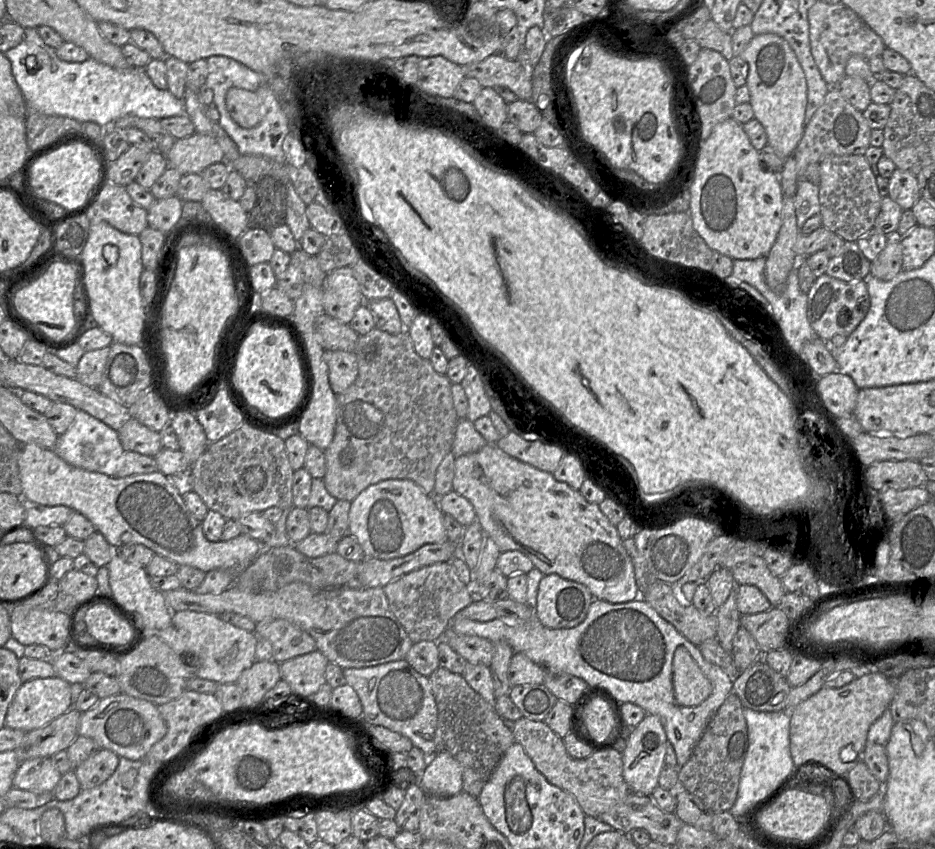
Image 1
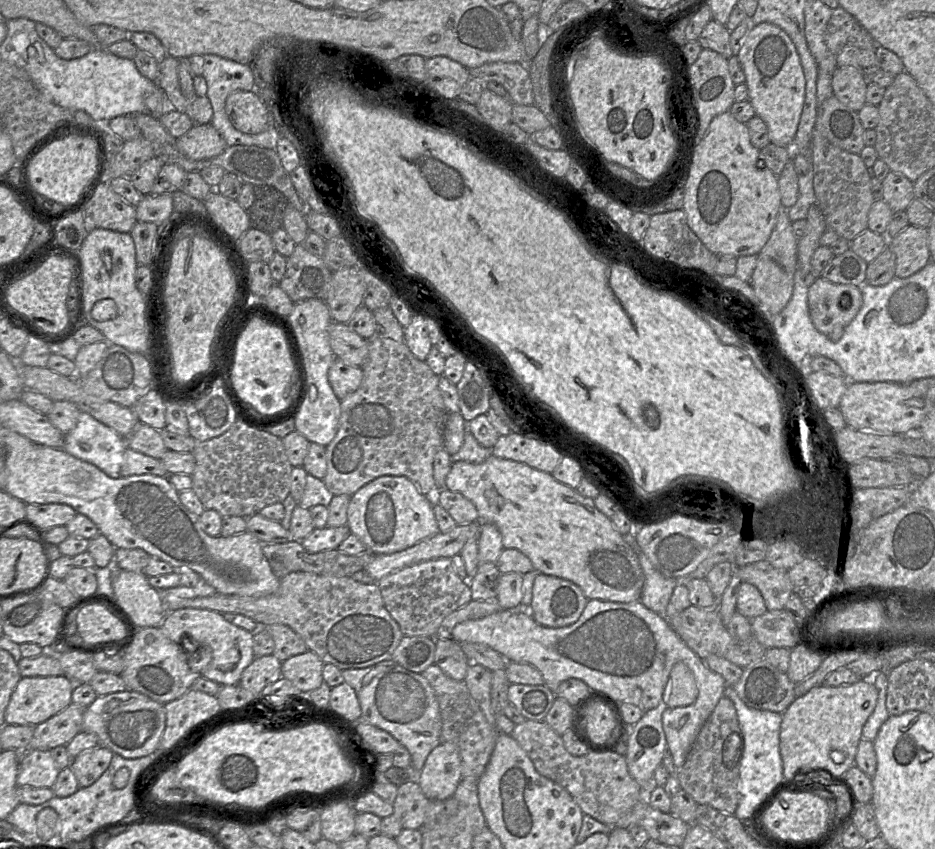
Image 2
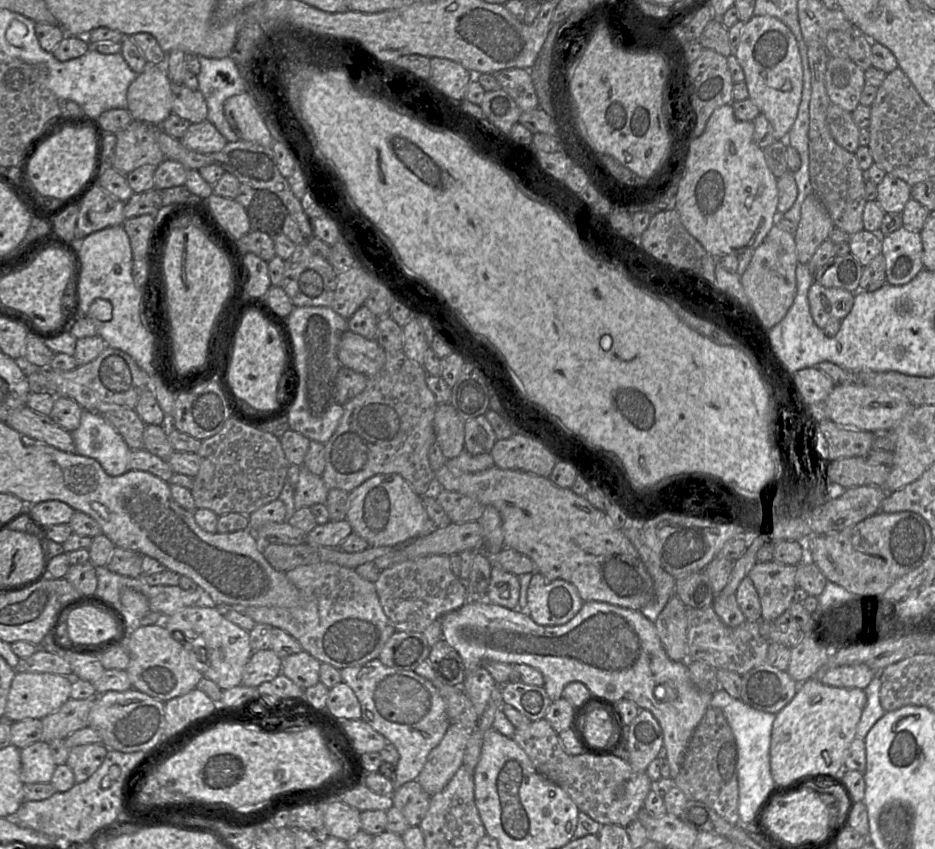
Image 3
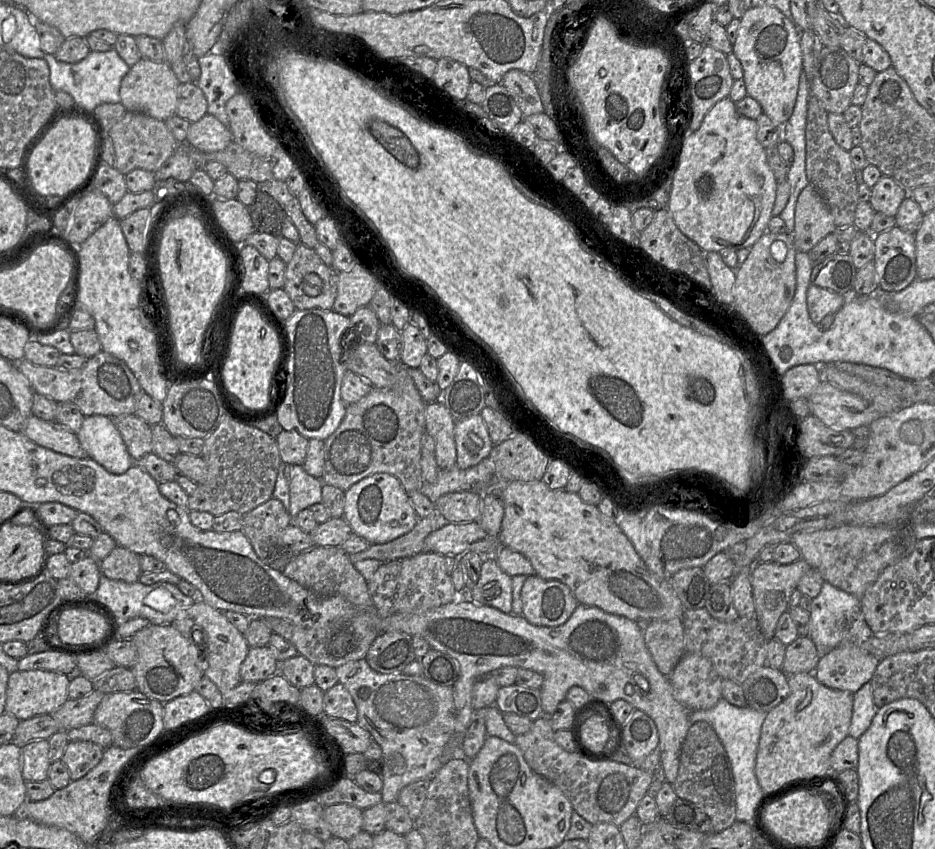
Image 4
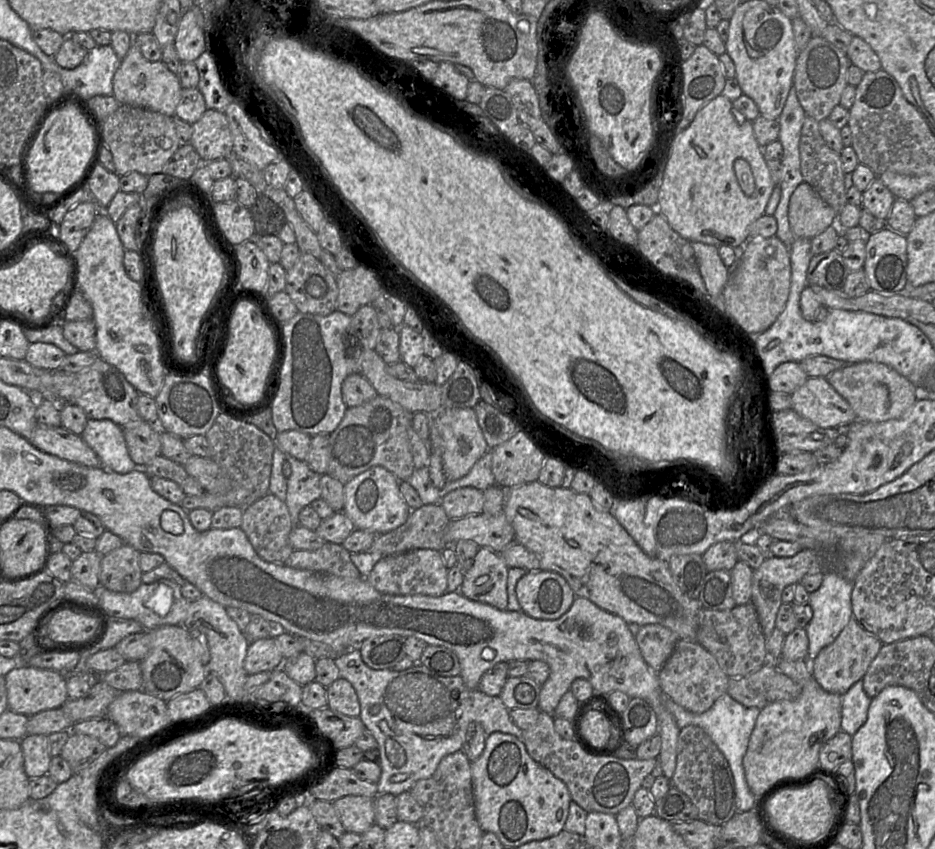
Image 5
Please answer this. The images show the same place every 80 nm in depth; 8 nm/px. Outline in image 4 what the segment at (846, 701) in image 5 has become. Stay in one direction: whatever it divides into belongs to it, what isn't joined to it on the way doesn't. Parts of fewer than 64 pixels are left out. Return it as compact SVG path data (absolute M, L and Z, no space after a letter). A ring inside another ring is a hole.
M871 682L865 683L853 694L853 712L849 735L859 738L869 728L879 708L873 700Z

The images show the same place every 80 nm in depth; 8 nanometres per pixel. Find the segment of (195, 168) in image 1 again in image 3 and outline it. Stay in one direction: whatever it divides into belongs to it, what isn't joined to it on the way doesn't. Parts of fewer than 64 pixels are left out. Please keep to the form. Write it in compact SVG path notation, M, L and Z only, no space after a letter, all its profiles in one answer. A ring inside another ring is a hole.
M208 120L190 124L180 142L187 149L201 154L219 152L228 143Z

